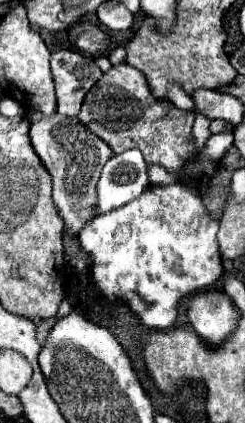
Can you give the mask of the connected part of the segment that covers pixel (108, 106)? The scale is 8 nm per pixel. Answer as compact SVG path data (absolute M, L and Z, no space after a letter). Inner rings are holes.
M126 62L112 66L112 70L92 86L92 90L84 96L78 120L98 138L102 138L114 154L138 148L148 164L162 166L170 174L178 174L196 152L192 138L194 112L184 114L184 110L178 110L168 100L152 98L144 74ZM104 86L120 90L104 90Z

